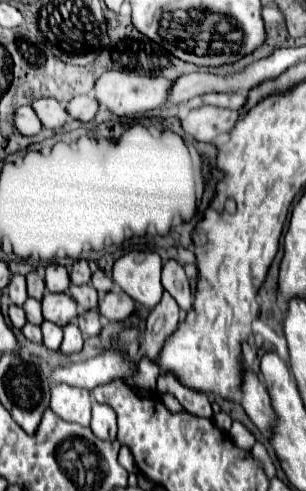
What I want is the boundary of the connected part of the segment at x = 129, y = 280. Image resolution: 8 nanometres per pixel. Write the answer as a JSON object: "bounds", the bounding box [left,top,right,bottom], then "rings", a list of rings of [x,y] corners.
{"bounds":[113,252,163,308],"rings":[[[129,252],[113,266],[113,280],[135,302],[153,308],[163,294],[161,284],[163,262],[157,252]]]}

